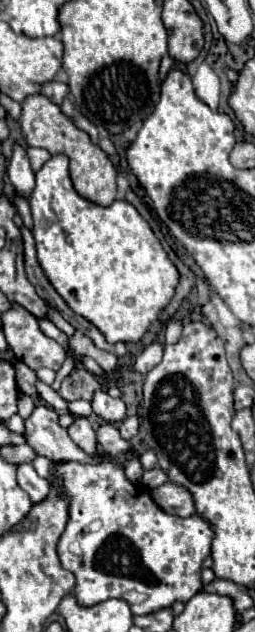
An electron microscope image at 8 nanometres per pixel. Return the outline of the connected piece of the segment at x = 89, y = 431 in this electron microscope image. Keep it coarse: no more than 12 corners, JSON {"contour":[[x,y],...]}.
{"contour":[[85,417],[75,419],[69,437],[85,453],[97,453],[97,437]]}

